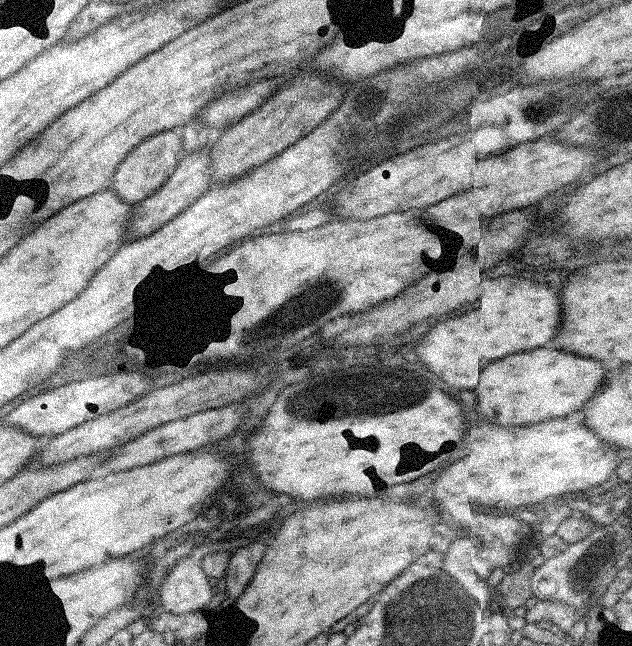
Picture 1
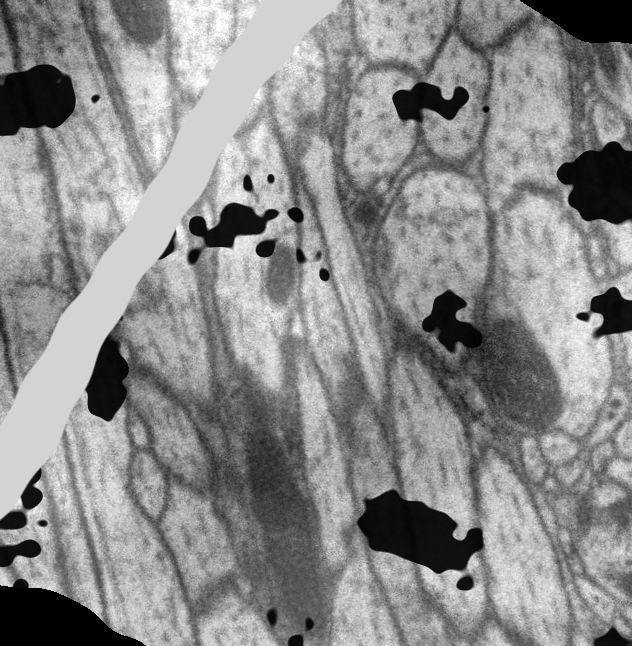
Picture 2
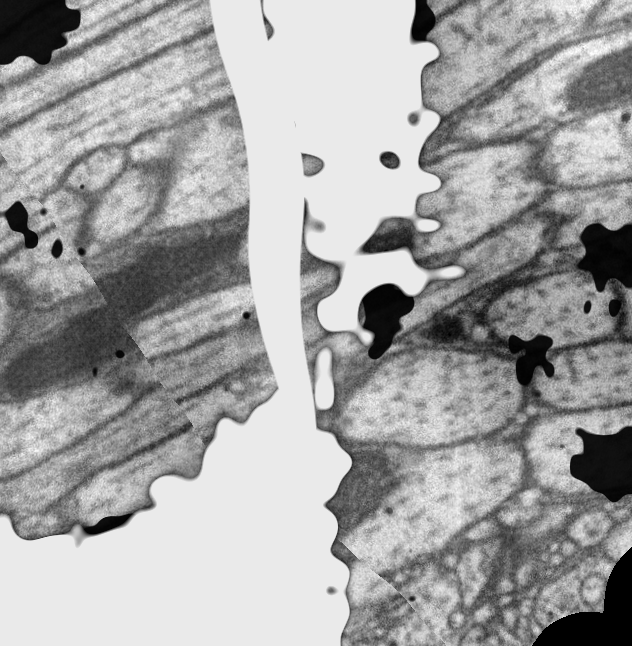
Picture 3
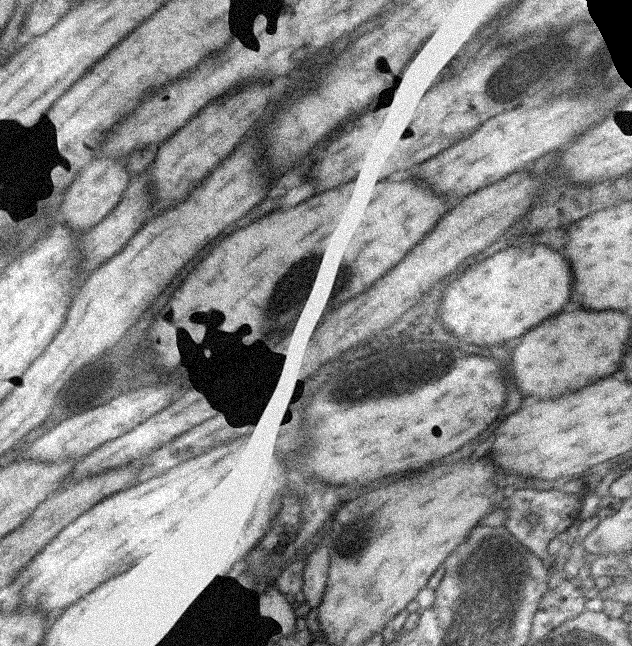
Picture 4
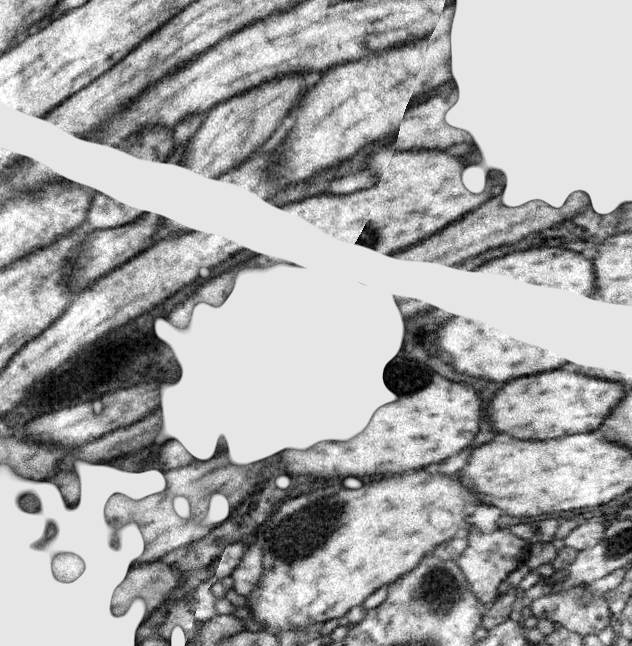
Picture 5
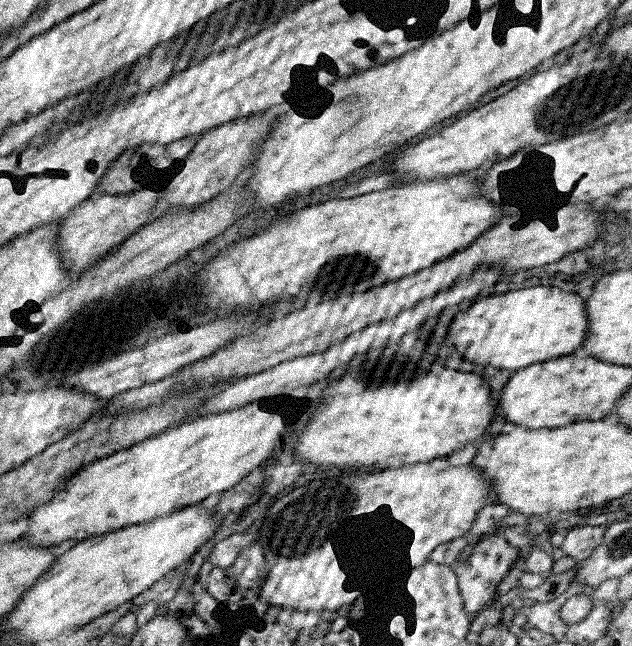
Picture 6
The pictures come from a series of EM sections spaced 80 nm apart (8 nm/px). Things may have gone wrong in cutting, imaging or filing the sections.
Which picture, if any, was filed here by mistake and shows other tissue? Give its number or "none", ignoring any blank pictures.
none

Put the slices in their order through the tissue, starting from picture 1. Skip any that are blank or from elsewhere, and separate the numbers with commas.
1, 4, 5, 6, 2, 3

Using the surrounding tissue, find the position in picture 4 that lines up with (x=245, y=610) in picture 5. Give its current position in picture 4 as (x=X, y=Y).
(x=325, y=620)

